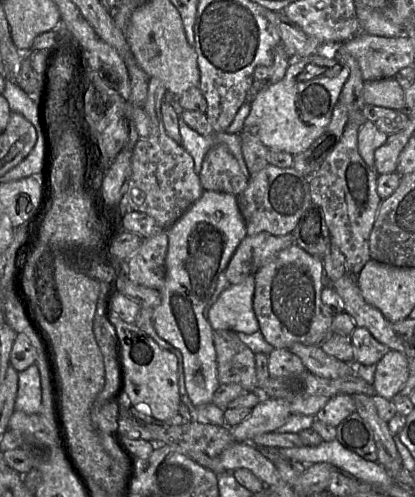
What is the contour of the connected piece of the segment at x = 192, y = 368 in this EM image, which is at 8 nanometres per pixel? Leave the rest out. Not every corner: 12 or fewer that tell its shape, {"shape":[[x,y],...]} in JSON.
{"shape":[[204,190],[167,230],[152,321],[183,355],[192,404],[218,388],[204,308],[247,235],[237,197]]}

